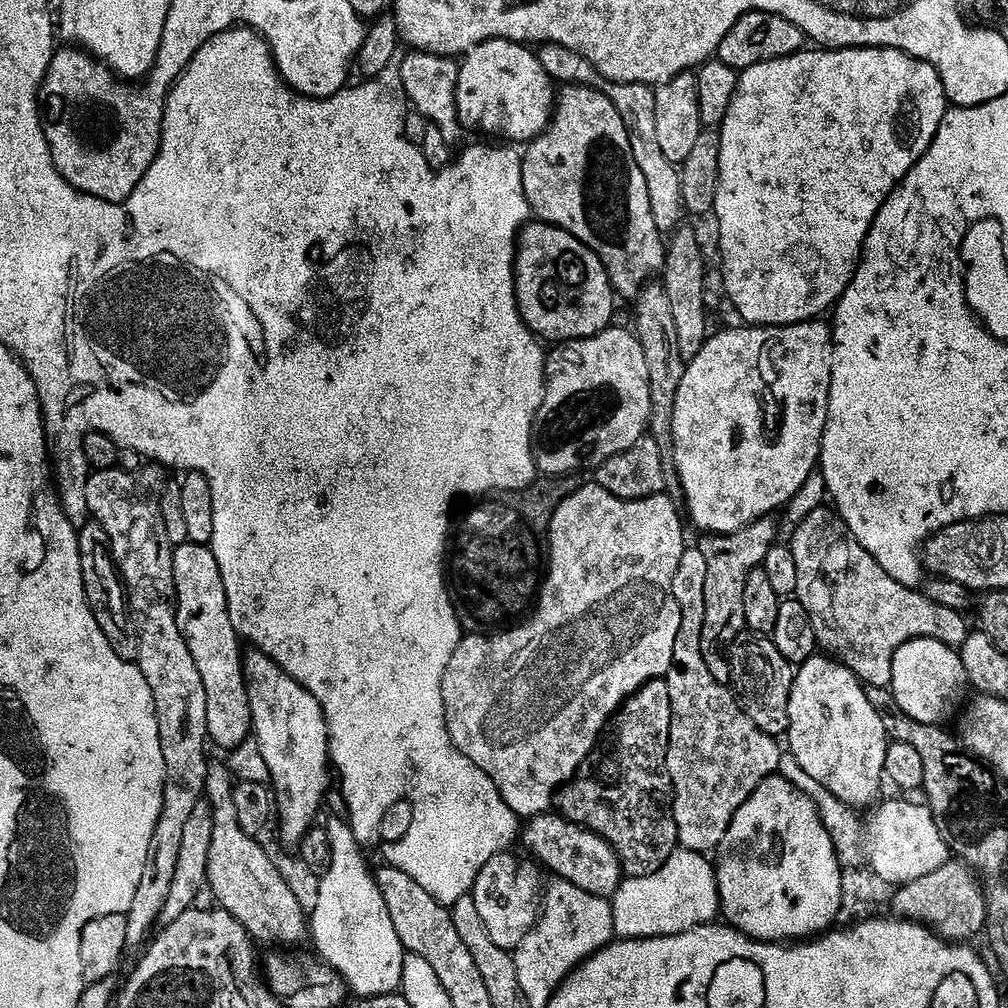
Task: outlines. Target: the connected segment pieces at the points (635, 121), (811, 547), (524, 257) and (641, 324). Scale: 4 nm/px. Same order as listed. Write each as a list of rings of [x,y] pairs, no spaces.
[[[545,44],[539,49],[538,55],[542,70],[546,70],[548,77],[560,86],[580,84],[584,88],[606,94],[610,102],[622,114],[622,122],[626,122],[630,142],[634,150],[634,162],[638,162],[638,170],[646,178],[646,190],[650,190],[650,210],[654,210],[654,226],[658,226],[661,234],[671,234],[681,227],[680,220],[686,216],[682,198],[681,169],[662,154],[662,145],[658,142],[658,118],[656,117],[656,93],[647,84],[619,84],[606,79],[582,54],[574,54],[574,50],[566,50],[561,44]]]
[[[821,507],[812,514],[810,514],[801,524],[795,525],[792,540],[790,539],[790,547],[794,554],[794,563],[798,565],[798,590],[796,591],[795,599],[800,601],[802,606],[806,606],[806,610],[810,614],[810,622],[814,626],[816,631],[816,638],[819,647],[823,649],[825,653],[831,654],[840,664],[847,667],[854,673],[861,684],[868,688],[888,688],[892,683],[892,667],[894,666],[894,654],[902,647],[906,642],[911,640],[937,640],[942,642],[946,646],[959,650],[966,642],[968,633],[970,631],[970,625],[967,624],[965,613],[955,612],[952,609],[947,609],[946,606],[936,605],[934,602],[927,599],[923,591],[907,588],[906,585],[900,584],[901,582],[897,577],[886,574],[886,570],[882,570],[882,566],[878,566],[878,562],[873,556],[866,551],[864,547],[860,545],[850,534],[850,530],[840,519],[839,515],[835,511],[829,510],[827,507]]]
[[[529,222],[525,224],[516,250],[516,301],[520,307],[520,316],[523,318],[525,326],[539,337],[541,341],[556,340],[552,342],[567,342],[569,340],[585,340],[591,336],[597,336],[599,332],[604,331],[605,328],[613,323],[612,300],[614,301],[614,293],[612,283],[608,277],[608,271],[605,270],[604,263],[585,244],[578,242],[578,238],[574,238],[566,230],[555,228],[553,224],[543,222]]]
[[[658,282],[649,283],[637,296],[634,307],[636,307],[634,331],[639,338],[646,366],[650,371],[651,422],[648,432],[658,446],[659,452],[663,454],[662,470],[665,495],[680,502],[684,499],[684,491],[681,488],[680,475],[673,460],[673,420],[674,403],[678,396],[678,388],[682,384],[682,378],[685,377],[687,361],[682,358],[678,347],[678,330],[675,329],[670,298],[666,296],[663,285]]]

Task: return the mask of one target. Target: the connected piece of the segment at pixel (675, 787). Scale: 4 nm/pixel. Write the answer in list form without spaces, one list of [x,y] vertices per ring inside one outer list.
[[[699,546],[685,547],[682,562],[678,562],[678,574],[674,574],[674,602],[678,602],[680,629],[678,630],[678,642],[674,642],[672,665],[666,677],[670,686],[670,706],[672,707],[672,725],[668,743],[668,773],[672,779],[672,816],[676,819],[676,838],[681,849],[712,854],[719,849],[722,838],[726,838],[726,830],[730,830],[730,822],[734,818],[734,814],[738,814],[738,810],[747,802],[750,794],[754,794],[754,790],[758,790],[758,786],[762,786],[764,780],[768,780],[780,772],[782,749],[776,745],[779,744],[777,737],[767,736],[765,732],[758,730],[758,726],[754,726],[754,722],[750,722],[747,714],[740,709],[740,701],[737,700],[735,691],[727,684],[719,684],[714,678],[714,674],[710,674],[710,670],[702,658],[702,626],[706,622],[706,558]]]

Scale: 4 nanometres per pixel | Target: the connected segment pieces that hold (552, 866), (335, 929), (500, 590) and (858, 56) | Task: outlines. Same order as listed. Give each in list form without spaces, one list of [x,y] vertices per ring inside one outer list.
[[[545,814],[531,817],[522,828],[522,844],[533,856],[533,861],[541,860],[552,871],[553,877],[578,886],[595,896],[611,898],[620,888],[622,869],[616,852],[598,834],[589,828],[564,819],[559,814]]]
[[[347,819],[330,821],[326,831],[332,847],[332,861],[323,873],[316,909],[310,912],[310,940],[320,951],[319,959],[339,972],[357,997],[395,993],[402,982],[406,951],[394,930],[373,869],[368,869],[362,845],[354,838]]]
[[[579,475],[557,476],[555,478],[540,478],[535,484],[529,488],[524,488],[520,492],[510,492],[501,495],[499,498],[488,498],[480,504],[468,517],[464,520],[464,525],[460,528],[460,549],[456,552],[456,561],[451,561],[450,568],[456,571],[456,577],[451,577],[450,588],[454,593],[454,603],[456,606],[456,617],[460,619],[461,629],[468,634],[492,634],[497,630],[507,630],[513,626],[519,625],[521,621],[529,615],[530,609],[533,607],[534,601],[537,599],[538,593],[542,587],[542,573],[546,568],[546,537],[552,528],[552,519],[558,510],[558,506],[562,506],[562,502],[566,502],[566,498],[570,498],[570,494],[574,494],[582,487],[582,480]]]
[[[837,48],[835,50],[816,50],[811,52],[805,50],[795,52],[792,56],[778,58],[770,62],[762,62],[758,66],[750,66],[739,73],[740,81],[734,94],[734,102],[730,102],[730,110],[726,114],[723,124],[720,125],[718,133],[720,136],[721,168],[720,181],[718,182],[718,192],[714,219],[720,227],[720,256],[724,259],[724,288],[728,291],[728,296],[732,299],[732,304],[736,307],[736,312],[741,316],[743,323],[748,326],[763,326],[765,328],[785,328],[787,324],[807,324],[808,321],[823,317],[823,312],[835,309],[836,303],[842,298],[842,294],[850,286],[850,282],[856,273],[856,267],[860,265],[860,257],[864,255],[864,244],[868,240],[868,231],[872,228],[872,223],[876,221],[876,216],[882,210],[882,206],[888,201],[889,196],[899,188],[900,183],[909,176],[912,168],[928,153],[928,148],[934,142],[938,130],[944,121],[944,115],[948,113],[950,107],[948,96],[942,86],[942,78],[937,74],[936,68],[930,66],[925,60],[916,60],[912,56],[907,56],[904,52],[899,52],[897,48]]]

